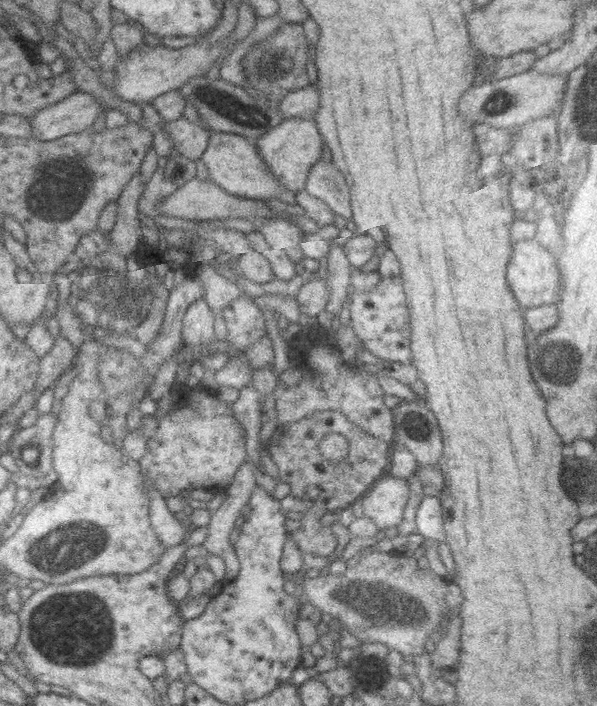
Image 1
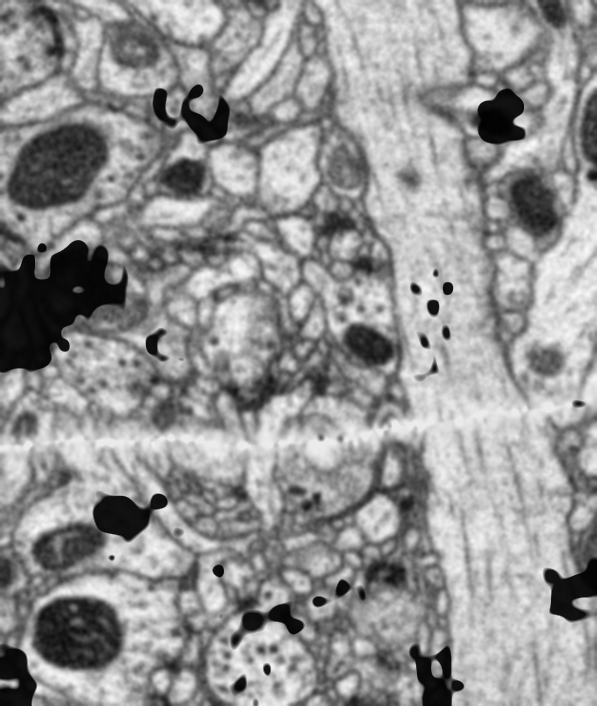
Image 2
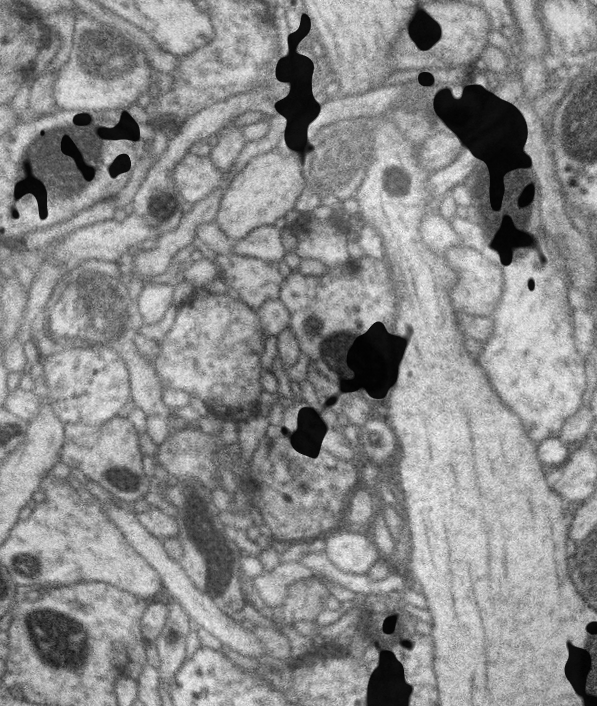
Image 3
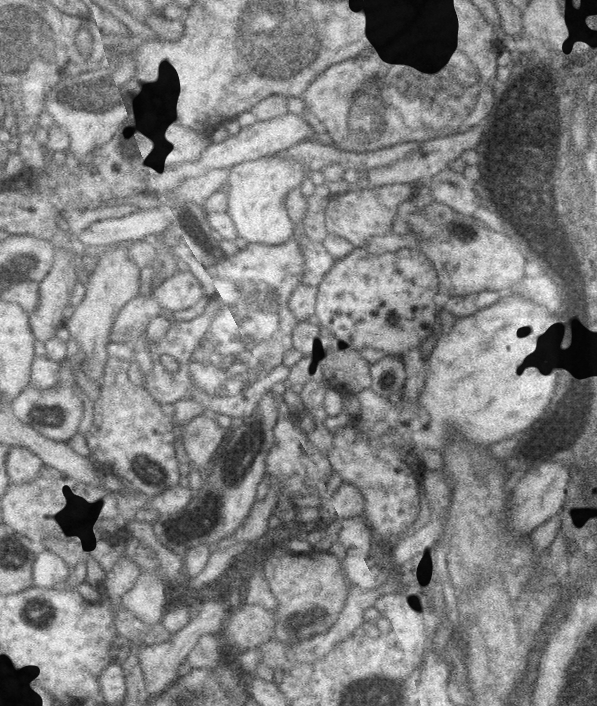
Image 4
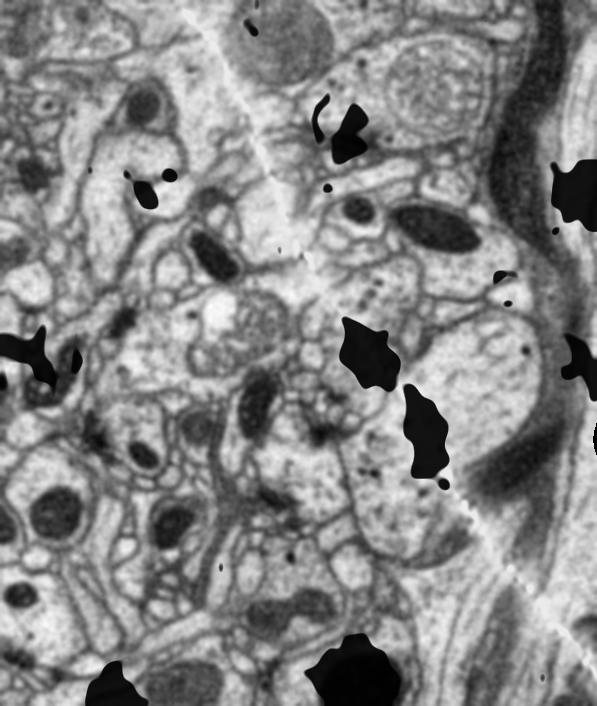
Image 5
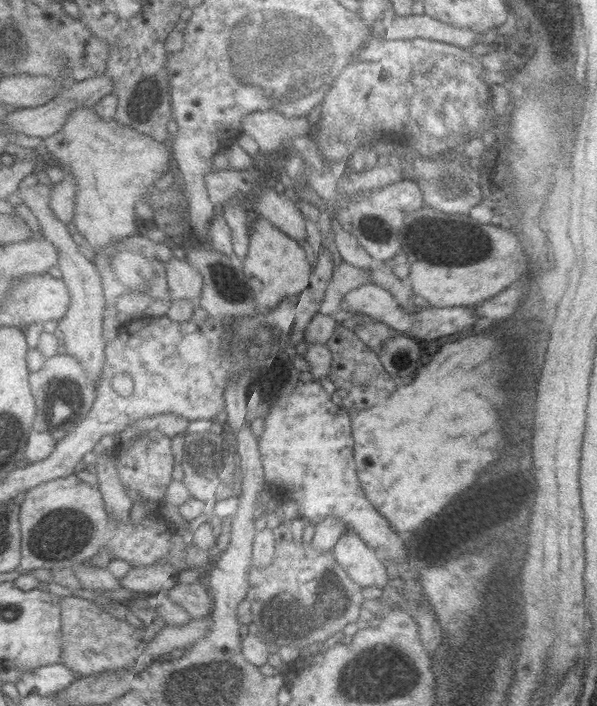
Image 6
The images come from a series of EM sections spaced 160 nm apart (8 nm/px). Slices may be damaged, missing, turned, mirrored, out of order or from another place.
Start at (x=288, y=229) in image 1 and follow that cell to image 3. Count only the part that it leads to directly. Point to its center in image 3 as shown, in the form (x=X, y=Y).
(x=263, y=243)

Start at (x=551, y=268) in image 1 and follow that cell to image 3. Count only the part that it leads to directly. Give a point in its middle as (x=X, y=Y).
(x=479, y=282)

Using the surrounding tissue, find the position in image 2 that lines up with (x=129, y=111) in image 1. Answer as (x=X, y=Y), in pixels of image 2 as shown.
(x=130, y=103)

